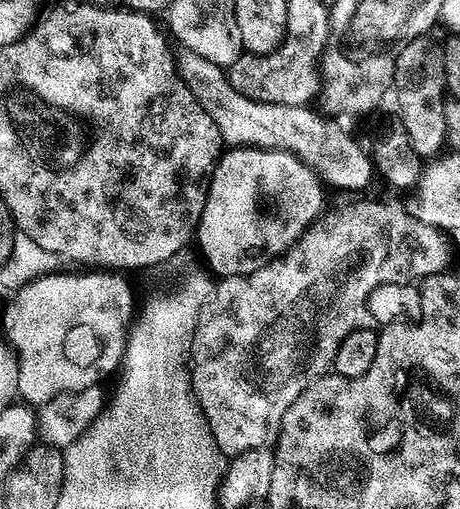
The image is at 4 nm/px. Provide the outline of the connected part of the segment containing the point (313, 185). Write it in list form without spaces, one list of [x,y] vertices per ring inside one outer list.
[[[230,147],[214,164],[207,181],[201,223],[195,229],[196,243],[201,243],[205,260],[218,272],[218,277],[251,274],[270,260],[281,256],[302,230],[313,222],[322,211],[321,191],[322,185],[313,172],[289,153],[261,148]]]

